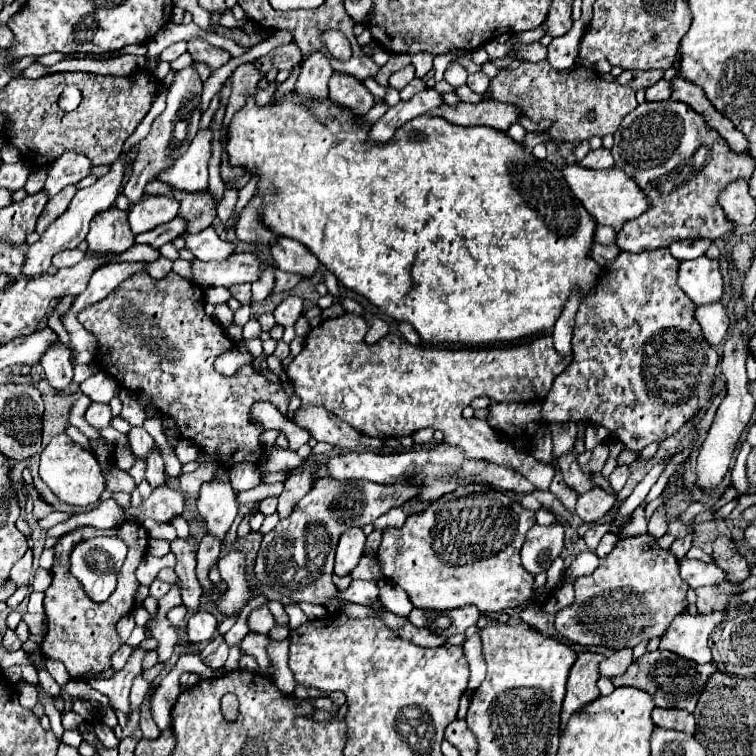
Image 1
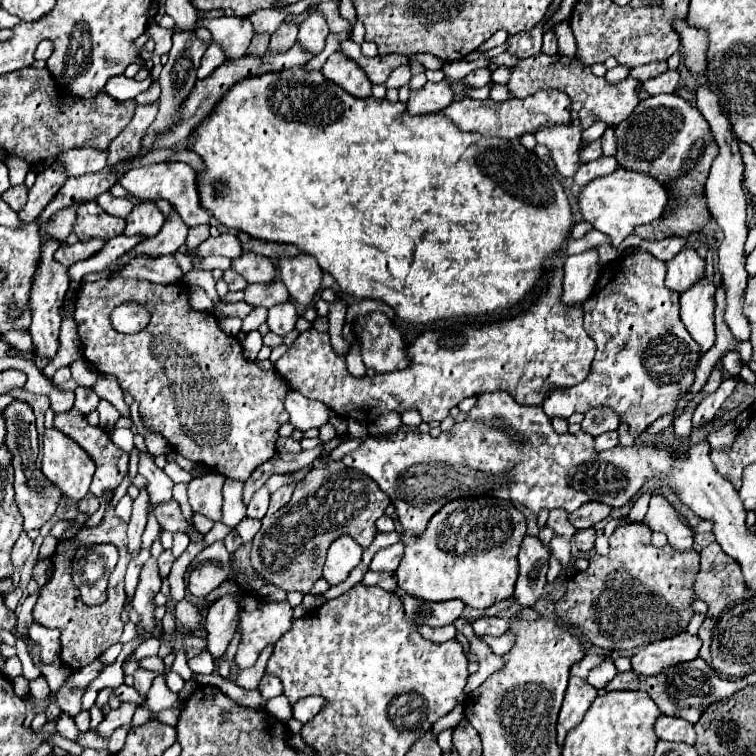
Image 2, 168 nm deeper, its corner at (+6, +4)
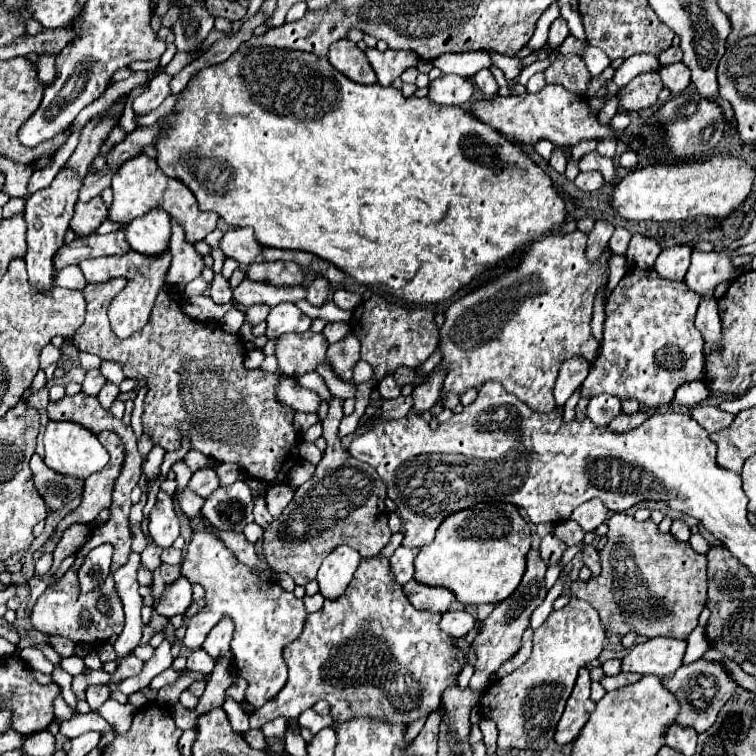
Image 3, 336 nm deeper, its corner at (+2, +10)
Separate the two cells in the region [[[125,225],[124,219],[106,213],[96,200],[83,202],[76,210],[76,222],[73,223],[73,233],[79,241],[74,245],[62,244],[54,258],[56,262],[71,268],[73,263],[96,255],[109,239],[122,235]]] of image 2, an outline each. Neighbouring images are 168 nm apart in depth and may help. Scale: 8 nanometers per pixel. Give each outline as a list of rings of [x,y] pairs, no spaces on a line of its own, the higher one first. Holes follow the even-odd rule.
[[[96,200],[79,204],[76,210],[76,222],[73,223],[73,233],[79,241],[89,239],[103,239],[108,242],[118,235],[122,235],[126,221],[106,213]]]
[[[89,239],[88,241],[78,241],[74,245],[62,244],[56,250],[54,258],[56,262],[71,268],[73,263],[85,261],[86,259],[96,255],[101,248],[105,247],[106,241],[103,239]]]

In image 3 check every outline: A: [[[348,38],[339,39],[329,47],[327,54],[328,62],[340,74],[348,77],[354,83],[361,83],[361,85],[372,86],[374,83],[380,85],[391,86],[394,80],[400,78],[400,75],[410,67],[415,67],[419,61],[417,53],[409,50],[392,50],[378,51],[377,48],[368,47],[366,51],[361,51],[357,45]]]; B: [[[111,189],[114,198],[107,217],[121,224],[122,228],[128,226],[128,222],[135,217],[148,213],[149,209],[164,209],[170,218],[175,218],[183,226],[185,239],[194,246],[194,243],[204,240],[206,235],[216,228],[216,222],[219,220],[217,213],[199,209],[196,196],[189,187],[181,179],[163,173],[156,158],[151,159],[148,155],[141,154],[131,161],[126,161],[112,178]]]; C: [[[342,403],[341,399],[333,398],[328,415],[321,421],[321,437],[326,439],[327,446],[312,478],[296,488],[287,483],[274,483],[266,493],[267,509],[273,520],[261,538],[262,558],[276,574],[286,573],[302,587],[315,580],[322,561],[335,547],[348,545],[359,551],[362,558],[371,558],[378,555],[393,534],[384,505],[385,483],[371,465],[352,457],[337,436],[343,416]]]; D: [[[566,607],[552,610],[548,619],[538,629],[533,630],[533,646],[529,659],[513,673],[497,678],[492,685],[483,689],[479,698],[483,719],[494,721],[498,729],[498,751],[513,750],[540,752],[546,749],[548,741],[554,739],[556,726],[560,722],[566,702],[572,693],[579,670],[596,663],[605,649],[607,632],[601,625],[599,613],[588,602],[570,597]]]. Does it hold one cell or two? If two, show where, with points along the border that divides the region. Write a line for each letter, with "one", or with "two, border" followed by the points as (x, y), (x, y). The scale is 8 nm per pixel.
A: two, border (365, 52), (364, 56), (375, 73), (377, 81)
B: one
C: two, border (295, 488), (292, 498), (279, 515), (273, 519)
D: one

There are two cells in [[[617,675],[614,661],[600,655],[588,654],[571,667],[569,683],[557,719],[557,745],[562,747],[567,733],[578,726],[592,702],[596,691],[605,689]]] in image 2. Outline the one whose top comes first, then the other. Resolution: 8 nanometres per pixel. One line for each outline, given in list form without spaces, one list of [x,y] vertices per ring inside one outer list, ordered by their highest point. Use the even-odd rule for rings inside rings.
[[[588,654],[571,667],[569,683],[557,719],[557,745],[562,747],[567,733],[578,726],[592,702],[597,699],[596,689],[588,684],[588,674],[602,663],[600,655]]]
[[[607,657],[603,658],[602,663],[598,667],[591,669],[587,680],[588,684],[594,687],[594,689],[605,689],[608,682],[612,681],[616,675],[617,671],[614,661]]]

